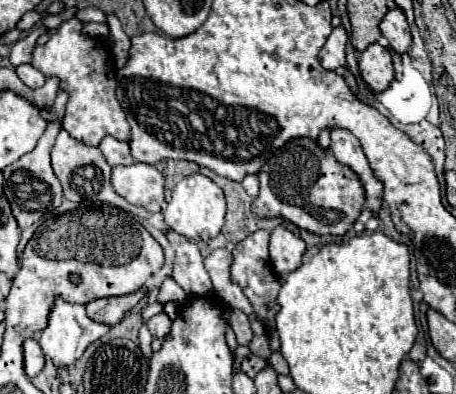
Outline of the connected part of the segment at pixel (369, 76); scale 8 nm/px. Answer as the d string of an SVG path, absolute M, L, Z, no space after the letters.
M378 43L368 45L366 51L360 53L358 69L360 69L362 81L368 85L372 93L386 91L390 83L394 81L394 67L392 67L390 51Z

